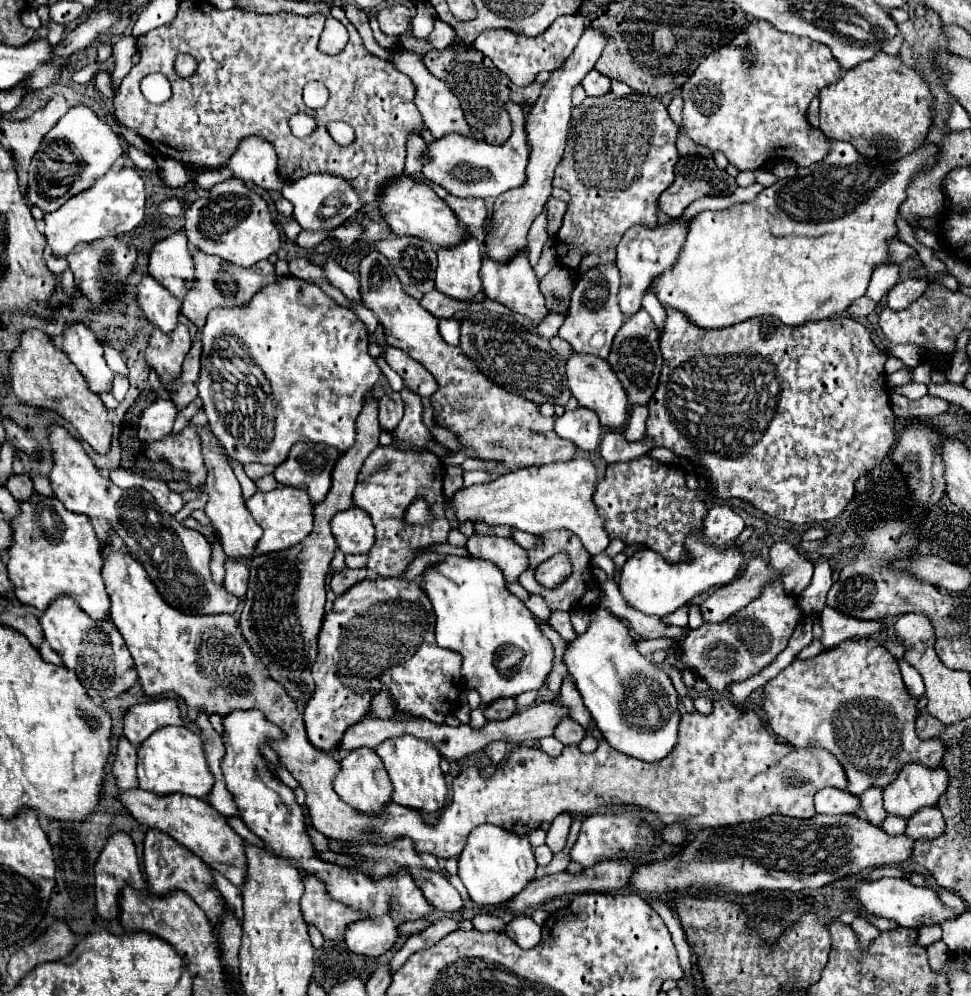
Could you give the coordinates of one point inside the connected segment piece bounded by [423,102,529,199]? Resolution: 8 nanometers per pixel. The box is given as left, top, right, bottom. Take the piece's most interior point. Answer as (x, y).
(466, 168)

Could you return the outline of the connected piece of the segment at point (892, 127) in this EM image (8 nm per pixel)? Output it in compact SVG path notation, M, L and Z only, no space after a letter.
M885 53L845 71L835 85L821 91L819 101L819 129L829 139L847 141L859 153L883 161L901 159L915 151L933 123L933 97L925 79L903 65L899 57Z

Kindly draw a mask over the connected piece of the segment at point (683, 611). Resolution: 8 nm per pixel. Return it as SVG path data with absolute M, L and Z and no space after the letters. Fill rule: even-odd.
M681 607L677 613L671 613L669 617L661 617L661 621L665 625L679 625L679 627L687 627L687 607Z

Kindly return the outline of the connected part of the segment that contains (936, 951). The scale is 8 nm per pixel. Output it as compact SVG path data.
M939 940L929 945L926 951L930 967L933 971L939 972L943 968L945 961L949 958L947 945L942 940Z

